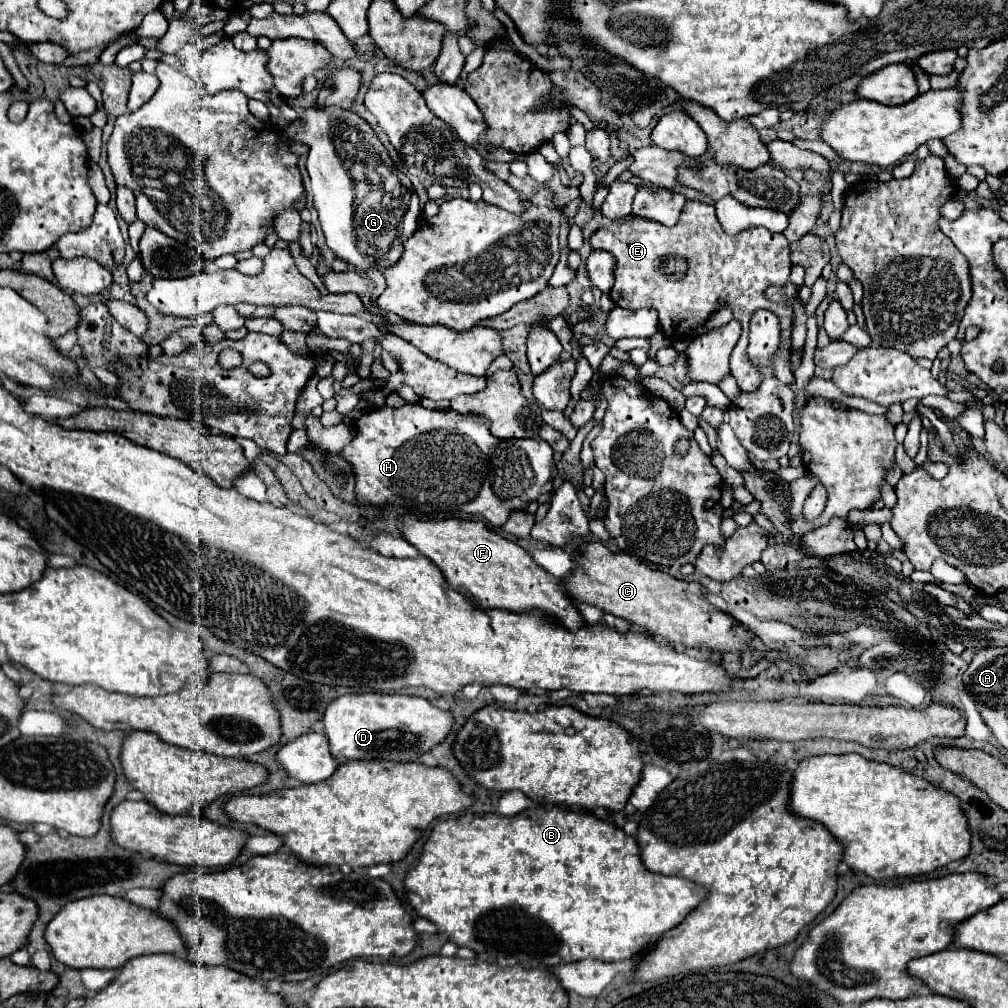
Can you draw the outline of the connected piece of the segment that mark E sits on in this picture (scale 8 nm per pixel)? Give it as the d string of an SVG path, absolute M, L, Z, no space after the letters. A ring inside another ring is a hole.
M687 201L683 205L681 217L675 227L665 227L655 221L641 217L631 217L629 221L615 223L607 229L597 229L589 239L593 249L605 249L617 259L615 285L609 293L611 301L619 307L641 309L651 307L659 311L661 331L669 339L679 339L689 335L697 325L703 325L711 313L715 313L717 301L723 299L731 307L735 319L741 323L743 333L730 356L730 374L737 379L741 391L755 391L759 387L759 367L747 357L747 329L751 313L755 309L771 309L779 317L781 343L772 363L776 364L776 377L783 383L793 383L790 369L791 349L791 307L769 303L765 299L765 289L769 285L785 287L789 281L791 261L789 261L789 241L785 235L771 233L763 227L751 227L739 235L727 235L717 217L715 207L709 203ZM665 253L681 255L689 261L689 271L683 281L665 281L659 271L659 257Z

